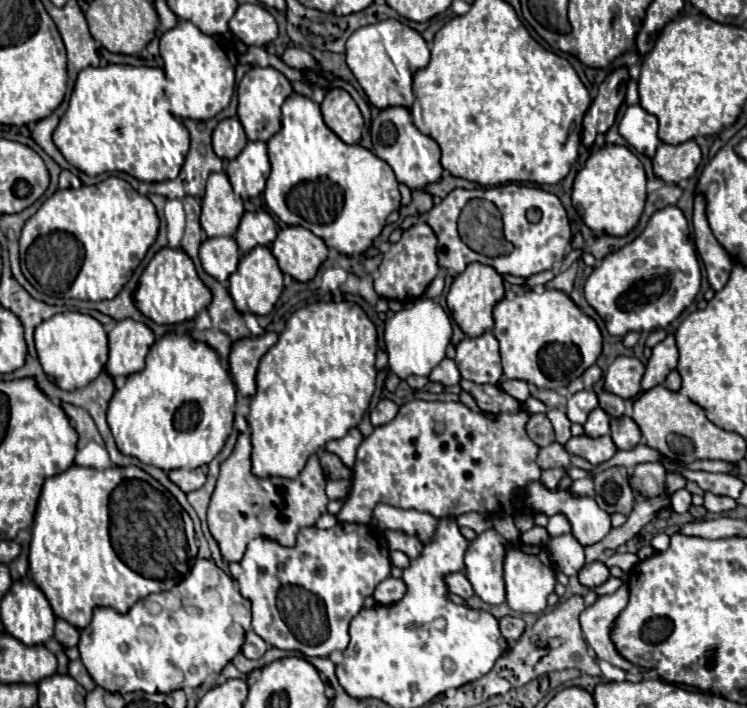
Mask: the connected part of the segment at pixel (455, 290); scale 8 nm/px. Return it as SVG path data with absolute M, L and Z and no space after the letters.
M474 262L474 264L468 264L468 268L454 278L450 292L446 296L446 304L448 304L448 310L454 318L454 322L462 328L462 332L470 338L476 338L476 336L482 336L484 332L492 330L492 326L494 326L492 308L502 298L504 298L502 276L494 268Z

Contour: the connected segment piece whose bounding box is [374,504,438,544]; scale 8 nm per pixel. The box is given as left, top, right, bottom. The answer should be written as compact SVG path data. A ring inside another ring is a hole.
M378 504L374 508L374 518L378 520L378 528L386 530L400 530L410 536L418 536L424 544L436 536L438 520L428 512L418 510L402 510L388 504Z

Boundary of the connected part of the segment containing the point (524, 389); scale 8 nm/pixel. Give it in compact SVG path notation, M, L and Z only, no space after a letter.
M502 378L500 384L498 384L500 390L508 392L510 396L518 398L520 402L524 402L526 398L530 398L530 392L528 392L528 384L524 380L510 380L510 378Z

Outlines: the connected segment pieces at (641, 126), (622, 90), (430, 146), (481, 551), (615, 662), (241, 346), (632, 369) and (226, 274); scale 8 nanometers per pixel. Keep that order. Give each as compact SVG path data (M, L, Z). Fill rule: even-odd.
M628 106L620 124L620 134L626 138L626 142L636 148L640 154L646 154L648 158L654 156L660 140L658 140L658 120L656 116L648 114L642 106Z
M616 68L600 86L598 86L598 96L594 98L590 110L584 116L584 132L582 132L582 142L586 146L592 146L598 132L606 132L618 114L620 104L624 102L626 94L626 76L630 76L628 68Z
M386 108L382 110L376 120L372 122L372 146L374 154L390 164L398 182L406 184L412 190L420 190L428 184L436 184L442 178L442 164L440 164L440 148L438 144L422 134L408 112L408 108Z
M506 514L496 516L494 518L494 528L476 536L476 540L470 544L470 548L466 552L466 560L464 560L466 562L466 572L464 574L472 582L476 596L480 596L488 604L502 604L504 602L504 576L502 576L502 566L504 566L502 560L504 560L504 554L506 554L504 540L506 542L522 542L522 544L548 544L550 536L548 536L546 528L542 528L542 526L532 526L530 530L520 532L516 528L514 520Z
M622 584L614 594L600 596L580 616L582 634L588 642L588 646L596 652L596 656L600 660L610 662L612 666L616 666L624 672L628 672L632 668L632 664L626 658L622 658L618 654L618 650L614 648L614 644L610 640L610 628L626 604L628 604L628 586Z
M266 332L256 338L238 340L230 352L230 370L242 396L252 396L256 392L256 368L260 358L278 340L276 332Z
M618 356L604 376L604 390L612 392L624 400L634 398L640 392L640 382L644 376L644 364L634 356Z
M208 238L200 246L200 262L206 274L218 282L226 282L236 272L240 262L240 250L234 238Z

